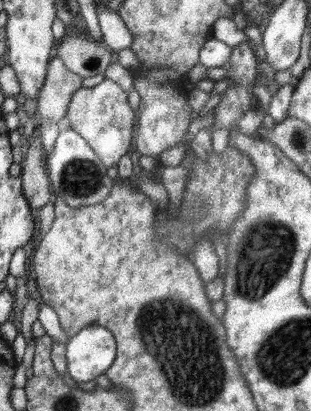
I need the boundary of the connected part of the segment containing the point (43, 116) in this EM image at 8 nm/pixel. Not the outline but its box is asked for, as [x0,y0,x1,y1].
[37,55,82,124]

